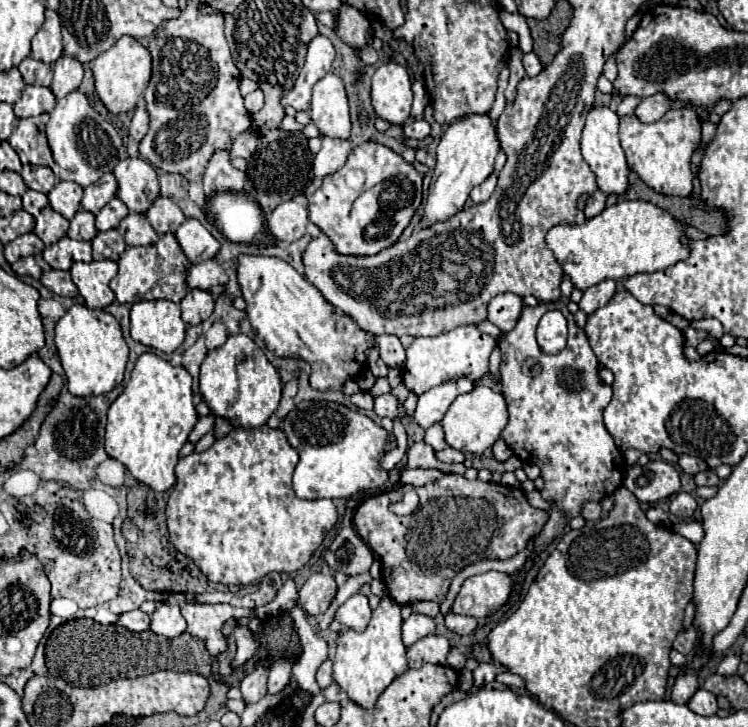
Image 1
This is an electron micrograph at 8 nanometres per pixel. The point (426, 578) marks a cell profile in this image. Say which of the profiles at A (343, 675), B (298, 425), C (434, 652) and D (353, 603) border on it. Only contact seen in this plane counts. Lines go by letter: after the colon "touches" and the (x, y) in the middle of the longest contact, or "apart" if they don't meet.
A: touches (393, 599)
B: touches (372, 493)
C: apart
D: apart

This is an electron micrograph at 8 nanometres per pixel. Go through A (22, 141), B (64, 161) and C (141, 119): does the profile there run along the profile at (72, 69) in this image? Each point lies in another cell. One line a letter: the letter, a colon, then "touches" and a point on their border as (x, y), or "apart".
A: apart
B: touches (67, 93)
C: apart

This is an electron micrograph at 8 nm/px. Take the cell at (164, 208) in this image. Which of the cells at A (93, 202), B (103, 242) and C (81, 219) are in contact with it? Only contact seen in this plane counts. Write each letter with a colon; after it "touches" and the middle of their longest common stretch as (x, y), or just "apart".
A: apart
B: apart
C: apart

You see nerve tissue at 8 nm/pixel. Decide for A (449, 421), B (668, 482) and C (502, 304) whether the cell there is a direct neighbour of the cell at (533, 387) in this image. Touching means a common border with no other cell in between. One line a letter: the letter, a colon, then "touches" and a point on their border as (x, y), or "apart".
A: touches (507, 412)
B: touches (624, 475)
C: touches (516, 322)

